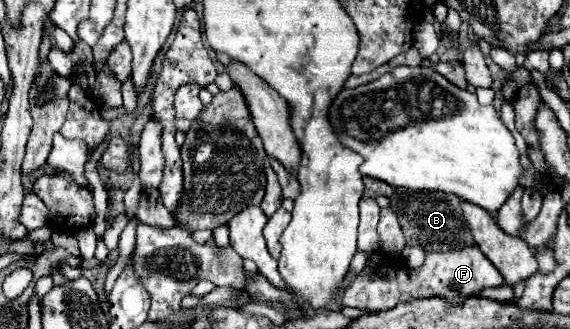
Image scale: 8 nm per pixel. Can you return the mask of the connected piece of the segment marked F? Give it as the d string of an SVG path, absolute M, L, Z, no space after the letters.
M374 199L360 201L360 225L358 225L358 249L368 253L368 265L374 269L372 275L358 275L350 287L344 291L342 305L356 307L362 311L384 311L386 307L394 307L404 301L424 299L424 297L446 297L454 305L462 303L466 297L476 295L482 287L502 287L504 279L496 273L494 265L480 253L478 245L466 245L462 249L454 249L448 253L428 253L426 261L418 269L408 269L402 259L388 259L380 253L378 245L378 213L380 207Z

